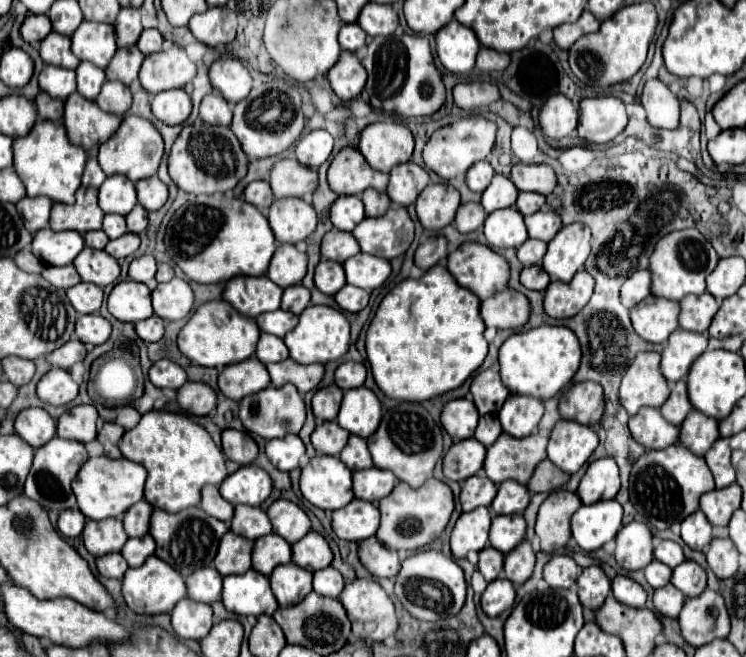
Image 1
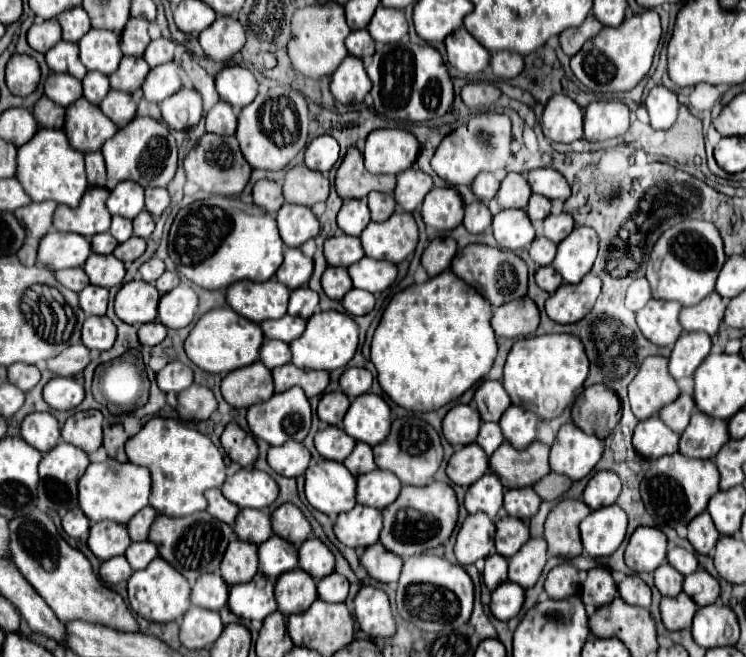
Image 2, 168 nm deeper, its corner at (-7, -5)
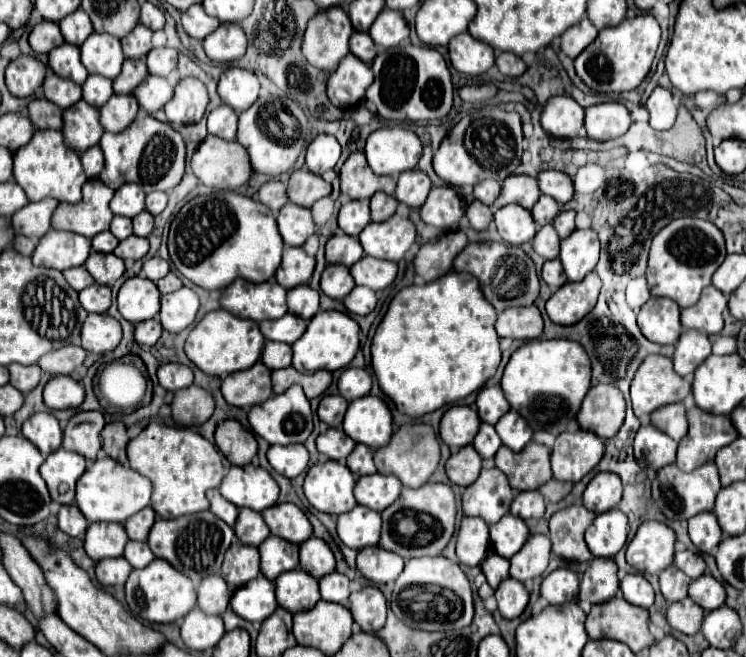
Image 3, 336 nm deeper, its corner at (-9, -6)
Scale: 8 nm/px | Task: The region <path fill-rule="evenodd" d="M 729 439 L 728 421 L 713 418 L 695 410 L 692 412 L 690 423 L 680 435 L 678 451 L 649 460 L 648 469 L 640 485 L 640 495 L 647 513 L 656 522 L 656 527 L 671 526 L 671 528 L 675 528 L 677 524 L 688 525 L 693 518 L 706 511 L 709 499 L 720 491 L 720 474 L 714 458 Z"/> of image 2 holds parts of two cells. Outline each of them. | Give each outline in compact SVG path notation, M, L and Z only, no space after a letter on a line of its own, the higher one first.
M695 410L692 412L690 423L680 435L678 452L692 459L714 459L729 439L728 421L713 418Z
M678 451L650 459L640 485L641 499L656 527L689 524L706 511L709 499L720 491L720 474L714 459L692 459Z

